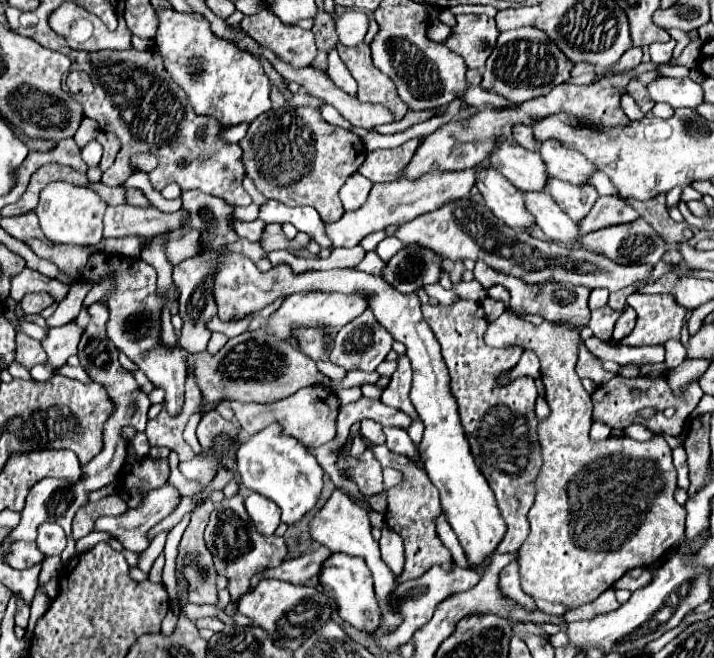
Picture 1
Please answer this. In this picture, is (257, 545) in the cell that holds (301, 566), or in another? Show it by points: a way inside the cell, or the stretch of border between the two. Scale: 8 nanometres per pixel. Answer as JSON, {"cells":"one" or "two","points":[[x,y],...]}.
{"cells":"two","points":[[260,577],[264,575],[266,571],[269,571],[273,568],[277,568],[277,566],[280,566],[283,563],[283,560],[286,560],[289,556]]}

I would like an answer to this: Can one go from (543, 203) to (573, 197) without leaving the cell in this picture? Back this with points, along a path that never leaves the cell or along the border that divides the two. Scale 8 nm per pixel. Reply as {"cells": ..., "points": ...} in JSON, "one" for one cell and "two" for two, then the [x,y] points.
{"cells":"two","points":[[545,189],[551,194],[557,206],[571,220],[578,221]]}

